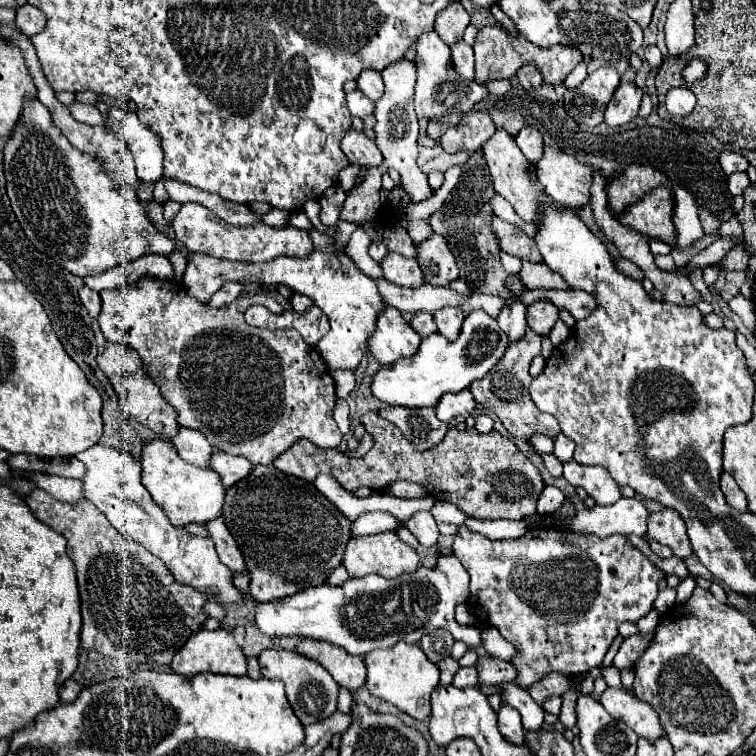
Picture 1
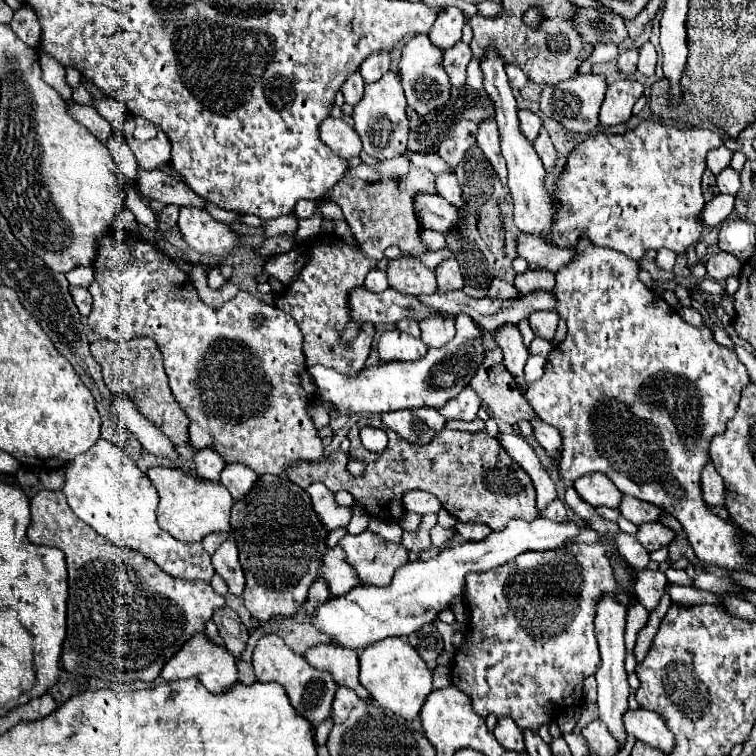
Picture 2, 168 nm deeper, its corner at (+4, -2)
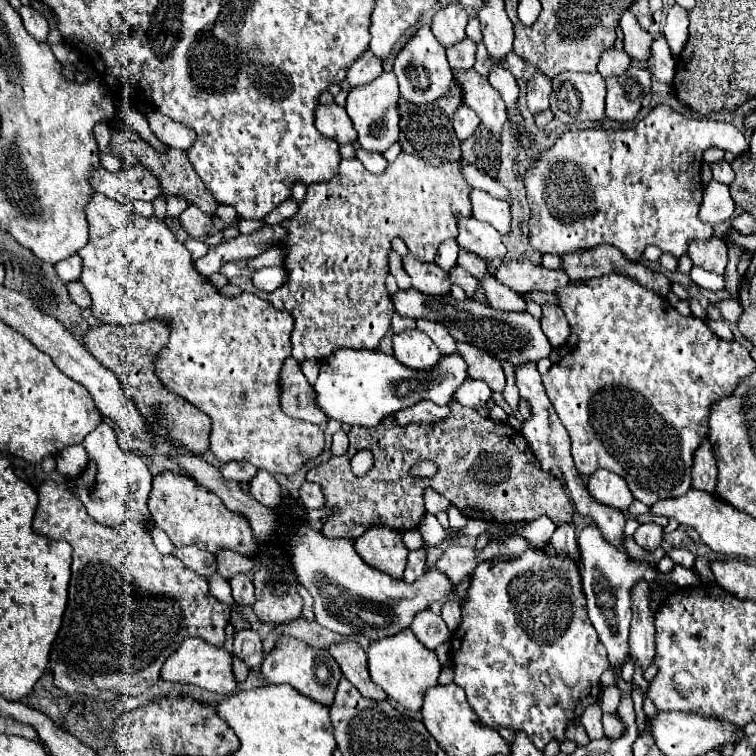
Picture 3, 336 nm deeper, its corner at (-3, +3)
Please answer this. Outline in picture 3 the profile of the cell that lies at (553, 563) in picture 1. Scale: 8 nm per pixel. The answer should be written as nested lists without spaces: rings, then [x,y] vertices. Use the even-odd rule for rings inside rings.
[[[533,549],[521,557],[497,555],[477,565],[467,595],[461,607],[463,619],[453,631],[451,647],[455,683],[465,689],[469,705],[493,729],[523,729],[541,751],[551,739],[563,741],[567,721],[581,717],[587,705],[597,703],[601,693],[599,677],[609,667],[607,651],[601,647],[585,611],[579,561]]]

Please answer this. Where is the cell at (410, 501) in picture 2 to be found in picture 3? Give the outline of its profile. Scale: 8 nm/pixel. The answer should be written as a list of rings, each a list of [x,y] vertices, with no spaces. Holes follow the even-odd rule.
[[[427,489],[425,495],[423,495],[423,499],[425,499],[425,509],[427,509],[427,513],[431,513],[431,515],[437,515],[439,511],[445,511],[445,509],[451,505],[443,495],[439,495],[439,493],[433,491],[433,489]]]

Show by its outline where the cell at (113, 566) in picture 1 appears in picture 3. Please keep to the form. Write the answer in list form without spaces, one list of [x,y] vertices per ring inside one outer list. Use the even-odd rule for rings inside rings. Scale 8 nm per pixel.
[[[45,481],[43,485],[39,487],[37,491],[39,495],[39,505],[37,505],[35,519],[33,519],[33,531],[39,533],[39,535],[47,535],[49,539],[63,539],[67,541],[71,547],[73,547],[73,565],[71,565],[71,585],[69,585],[69,603],[67,603],[67,609],[65,609],[65,615],[63,615],[63,627],[57,635],[57,641],[53,645],[53,651],[51,651],[51,659],[49,659],[49,665],[51,665],[51,671],[55,675],[55,685],[65,691],[65,693],[85,693],[93,699],[115,699],[119,695],[141,695],[147,687],[155,685],[157,679],[159,679],[159,671],[165,663],[165,659],[177,651],[177,647],[189,639],[189,637],[201,637],[205,639],[207,643],[211,645],[217,645],[221,647],[223,641],[225,641],[225,625],[229,623],[229,617],[231,617],[231,605],[215,599],[211,593],[209,593],[209,581],[201,575],[195,575],[195,571],[189,571],[177,557],[173,555],[161,555],[149,535],[149,531],[145,531],[145,527],[137,527],[137,523],[125,523],[125,527],[117,527],[117,529],[111,529],[111,527],[101,527],[99,523],[93,523],[93,519],[89,519],[87,511],[85,511],[85,505],[79,501],[79,499],[73,499],[73,495],[69,495],[69,489],[65,485],[59,485],[55,481]]]

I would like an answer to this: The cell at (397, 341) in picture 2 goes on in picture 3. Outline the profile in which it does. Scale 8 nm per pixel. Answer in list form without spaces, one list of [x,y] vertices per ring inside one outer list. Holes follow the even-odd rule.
[[[419,329],[393,335],[393,355],[411,369],[429,369],[441,359],[437,345]]]

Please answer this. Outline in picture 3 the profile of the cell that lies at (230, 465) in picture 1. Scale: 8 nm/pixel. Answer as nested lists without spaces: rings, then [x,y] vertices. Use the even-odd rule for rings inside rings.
[[[257,469],[255,477],[249,481],[249,489],[251,495],[265,507],[275,507],[277,503],[281,503],[279,483],[265,469]]]

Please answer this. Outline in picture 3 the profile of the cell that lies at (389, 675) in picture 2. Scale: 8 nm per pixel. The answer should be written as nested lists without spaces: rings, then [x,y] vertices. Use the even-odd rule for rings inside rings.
[[[403,629],[393,637],[371,641],[371,645],[367,649],[367,657],[369,657],[369,675],[371,675],[373,683],[379,685],[387,693],[387,697],[397,701],[399,705],[403,705],[411,711],[421,711],[423,697],[429,687],[437,685],[437,677],[441,671],[441,663],[437,661],[435,651],[421,647],[421,643],[417,643],[413,631]]]

